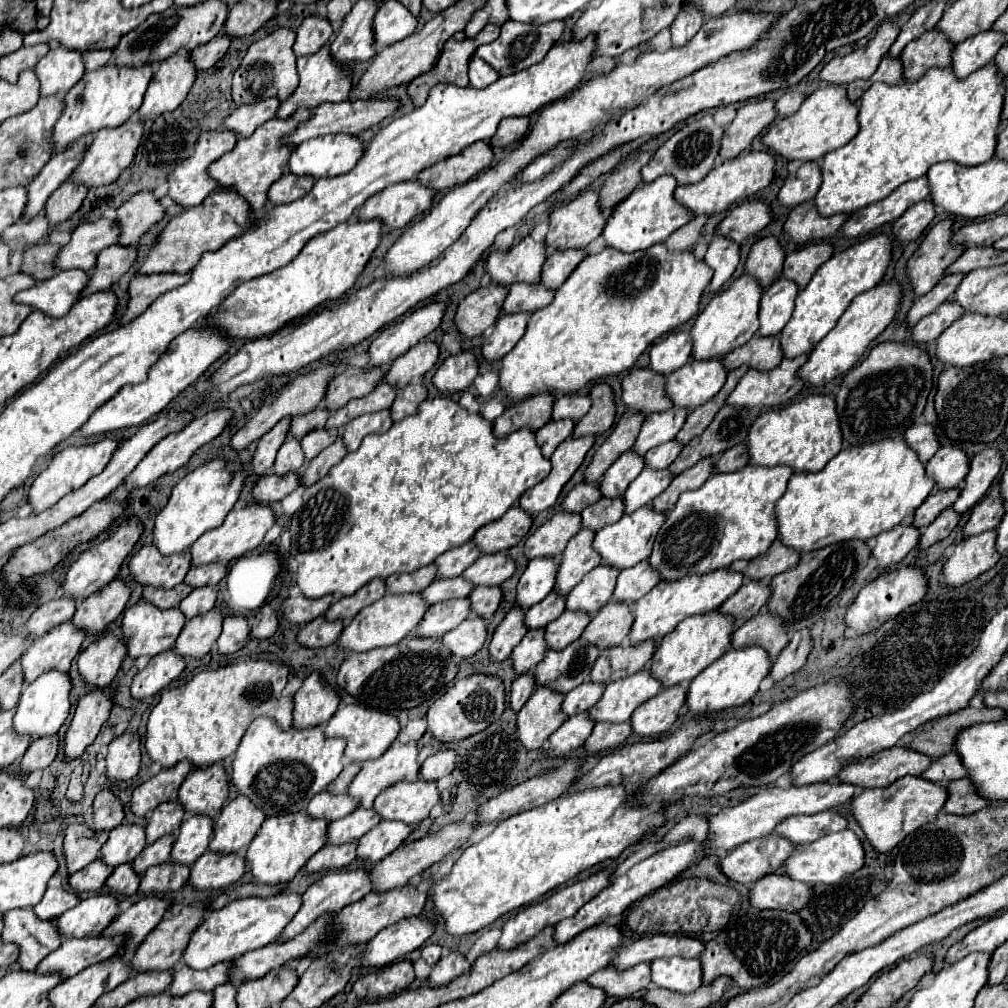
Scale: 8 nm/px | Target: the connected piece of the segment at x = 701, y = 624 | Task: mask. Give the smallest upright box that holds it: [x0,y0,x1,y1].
[648,611,734,687]

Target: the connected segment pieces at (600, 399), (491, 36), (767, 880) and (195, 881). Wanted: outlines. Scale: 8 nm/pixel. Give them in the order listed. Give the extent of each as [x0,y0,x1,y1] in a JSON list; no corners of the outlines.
[[572,383,616,437],[474,23,500,43],[750,873,812,911],[188,851,244,891]]

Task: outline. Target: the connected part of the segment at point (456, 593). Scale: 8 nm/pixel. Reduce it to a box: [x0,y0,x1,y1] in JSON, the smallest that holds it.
[422,577,474,605]

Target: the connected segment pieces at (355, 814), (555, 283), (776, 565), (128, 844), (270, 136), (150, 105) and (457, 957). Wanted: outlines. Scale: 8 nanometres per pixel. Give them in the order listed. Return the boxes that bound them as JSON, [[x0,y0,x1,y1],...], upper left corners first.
[[326,809,380,845],[540,249,586,289],[730,539,798,581],[100,825,146,867],[208,109,312,211],[138,51,196,121],[424,951,472,987]]

